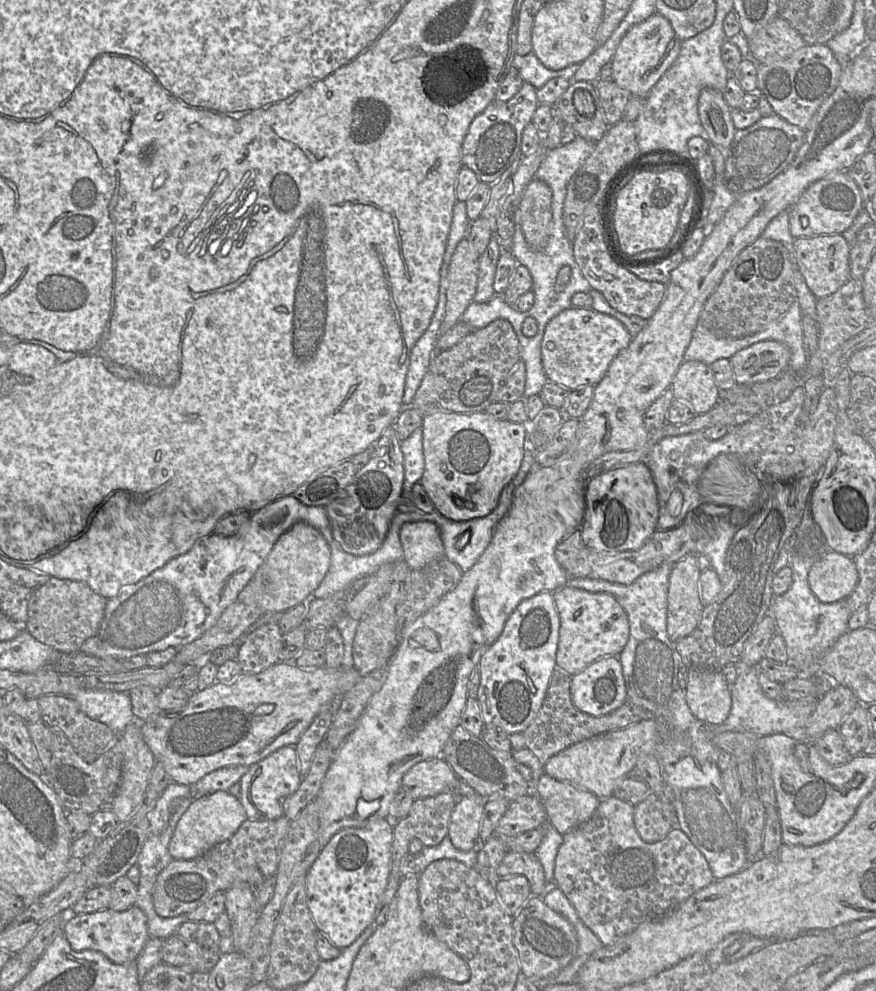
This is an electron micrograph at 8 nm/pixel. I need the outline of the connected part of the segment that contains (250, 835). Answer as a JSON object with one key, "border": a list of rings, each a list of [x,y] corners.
{"border":[[[285,815],[275,820],[246,819],[231,838],[213,846],[203,855],[192,860],[173,859],[155,880],[152,890],[154,910],[164,918],[184,915],[197,909],[217,892],[225,892],[235,883],[247,882],[253,874],[260,873],[265,879],[273,877],[278,868],[280,852],[289,823],[290,820]]]}

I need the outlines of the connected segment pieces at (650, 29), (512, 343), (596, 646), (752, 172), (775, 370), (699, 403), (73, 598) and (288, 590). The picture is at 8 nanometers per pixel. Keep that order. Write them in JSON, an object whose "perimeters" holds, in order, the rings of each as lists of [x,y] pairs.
{"perimeters":[[[[655,13],[633,26],[621,39],[610,62],[611,80],[627,90],[631,96],[647,96],[649,91],[677,59],[681,41],[676,37],[670,22]]],[[[498,319],[472,330],[458,344],[437,351],[411,404],[422,417],[441,413],[486,412],[514,367],[520,362],[519,340],[509,321]]],[[[565,586],[553,592],[560,620],[556,667],[573,676],[594,661],[618,657],[628,642],[630,627],[625,610],[609,593],[594,593]]],[[[778,115],[760,118],[745,129],[736,129],[731,145],[721,150],[725,160],[725,183],[736,195],[758,189],[788,169],[805,140],[805,130]]],[[[763,340],[736,352],[731,358],[735,382],[753,384],[775,379],[789,370],[790,351],[782,343]]],[[[695,360],[683,361],[670,390],[674,399],[689,405],[695,415],[708,412],[719,401],[719,388],[711,367]]],[[[45,578],[28,601],[25,624],[27,631],[38,642],[60,653],[76,653],[82,644],[98,634],[104,615],[106,599],[88,585],[68,579]]],[[[298,530],[284,536],[272,548],[267,559],[250,580],[255,600],[262,614],[268,612],[285,612],[302,602],[308,602],[308,600],[313,597],[312,594],[314,590],[327,575],[330,566],[331,551],[320,534],[310,530]]]]}

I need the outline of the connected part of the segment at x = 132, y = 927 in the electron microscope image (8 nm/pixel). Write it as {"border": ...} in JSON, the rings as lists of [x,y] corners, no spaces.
{"border":[[[136,905],[121,912],[107,908],[89,914],[72,915],[63,923],[62,930],[74,951],[98,951],[115,964],[136,962],[150,937],[147,918]]]}

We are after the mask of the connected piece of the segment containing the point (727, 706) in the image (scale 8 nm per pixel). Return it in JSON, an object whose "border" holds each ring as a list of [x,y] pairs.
{"border":[[[687,669],[685,696],[694,716],[709,724],[724,723],[731,711],[730,684],[722,671]]]}

